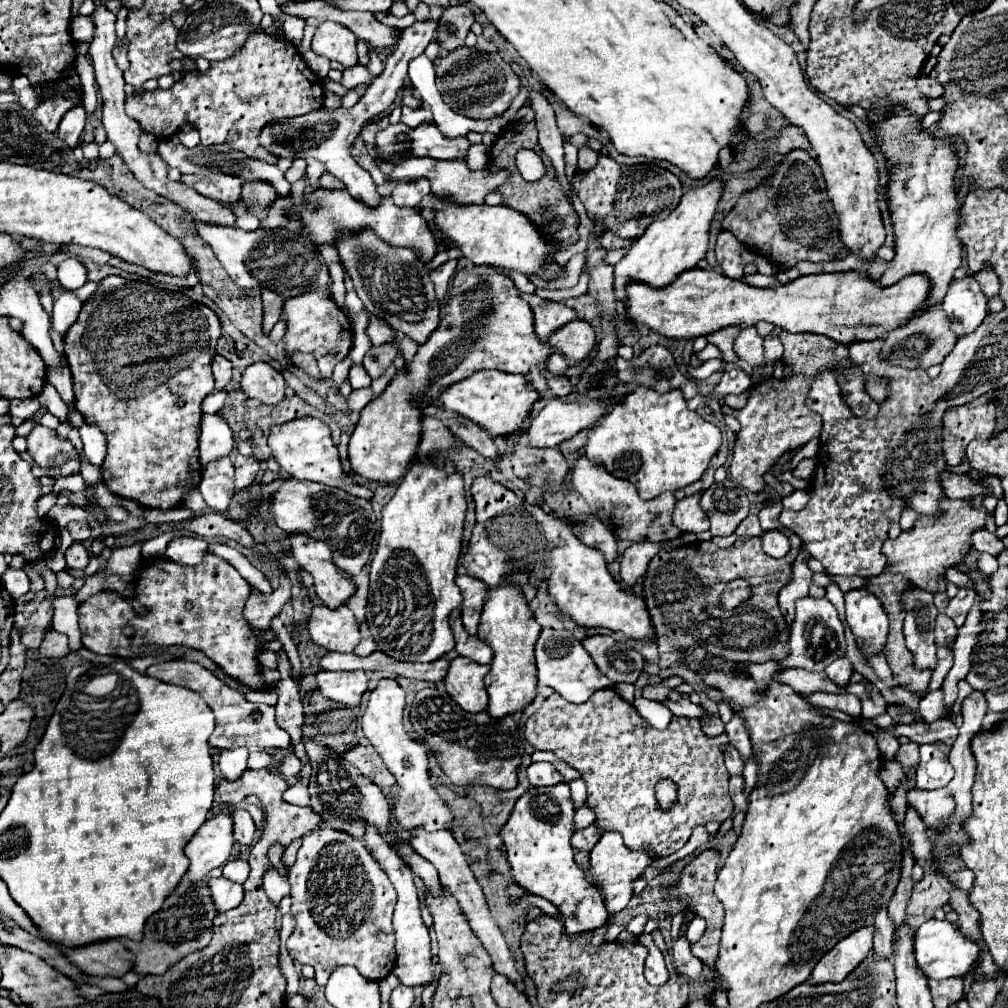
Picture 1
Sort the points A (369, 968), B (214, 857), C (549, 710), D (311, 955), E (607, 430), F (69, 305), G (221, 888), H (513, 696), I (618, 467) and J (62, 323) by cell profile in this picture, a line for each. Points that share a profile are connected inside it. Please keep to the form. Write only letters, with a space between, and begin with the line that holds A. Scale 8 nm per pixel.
A D
B
C
E I
F J
G
H

